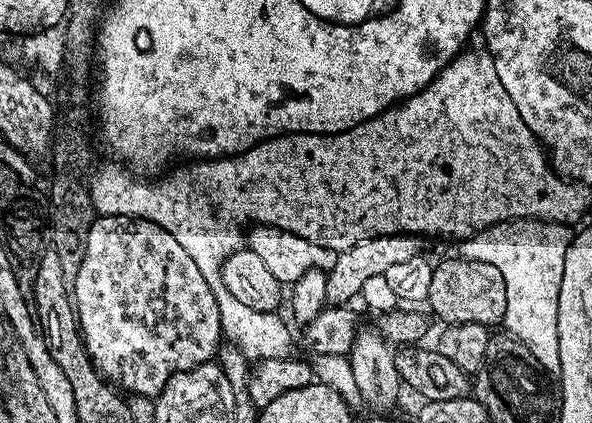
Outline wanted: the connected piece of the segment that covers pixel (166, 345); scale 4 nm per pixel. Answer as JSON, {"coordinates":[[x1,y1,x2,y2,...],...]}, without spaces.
{"coordinates":[[98,214,92,222,83,246,83,262,75,278,72,303,86,355,98,375,123,393,156,398,171,376,211,363,217,357,224,340,220,306,204,274,200,274,200,266,192,262,178,237,141,216,121,215]]}

